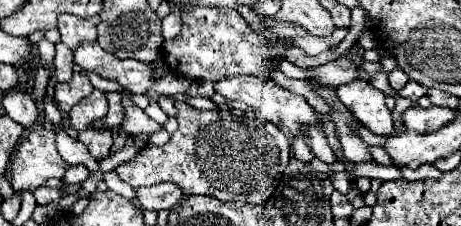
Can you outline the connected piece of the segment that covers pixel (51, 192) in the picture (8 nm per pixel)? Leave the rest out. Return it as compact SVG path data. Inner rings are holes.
M42 186L42 188L38 188L38 190L34 192L34 198L36 198L36 204L38 204L38 206L46 206L48 202L56 202L60 196L62 196L62 194L60 194L58 190L48 188L48 186Z

